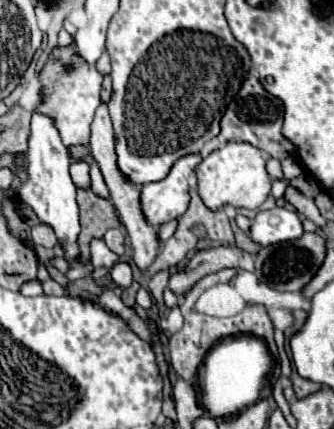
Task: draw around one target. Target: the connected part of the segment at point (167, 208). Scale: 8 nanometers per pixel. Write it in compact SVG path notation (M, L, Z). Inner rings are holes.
M201 155L181 157L169 171L169 175L155 183L141 185L141 205L147 221L155 227L165 221L181 217L189 207L187 179L195 173L195 167L201 163Z

